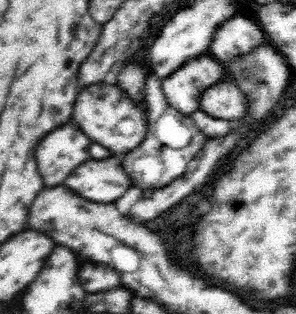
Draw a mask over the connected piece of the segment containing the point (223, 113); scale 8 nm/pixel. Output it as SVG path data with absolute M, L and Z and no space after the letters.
M218 82L210 86L202 100L200 110L222 120L239 122L248 114L248 95L239 85L228 82Z

